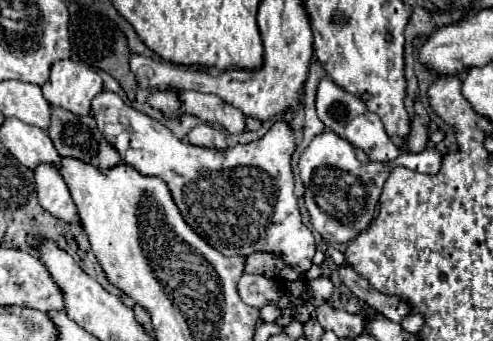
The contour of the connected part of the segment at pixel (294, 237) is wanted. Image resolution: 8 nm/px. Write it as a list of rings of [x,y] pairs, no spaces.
[[[104,90],[92,100],[92,114],[98,122],[98,130],[118,150],[124,162],[128,162],[144,176],[156,176],[166,182],[186,224],[212,248],[216,248],[220,254],[254,254],[254,252],[280,254],[284,266],[274,274],[278,284],[306,280],[308,270],[312,268],[312,258],[316,248],[314,248],[314,236],[302,224],[298,212],[298,198],[294,194],[294,174],[290,168],[290,158],[296,146],[288,124],[276,122],[262,140],[250,144],[236,144],[226,150],[216,150],[216,148],[202,148],[182,142],[164,124],[124,104],[122,98],[114,92]]]

